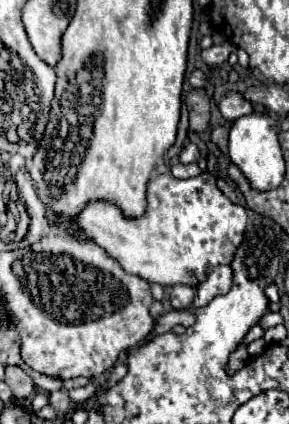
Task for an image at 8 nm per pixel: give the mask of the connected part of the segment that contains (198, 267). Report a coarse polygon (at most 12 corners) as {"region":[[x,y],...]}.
{"region":[[210,173],[148,183],[130,219],[90,201],[76,227],[124,271],[202,283],[230,265],[246,211]]}

